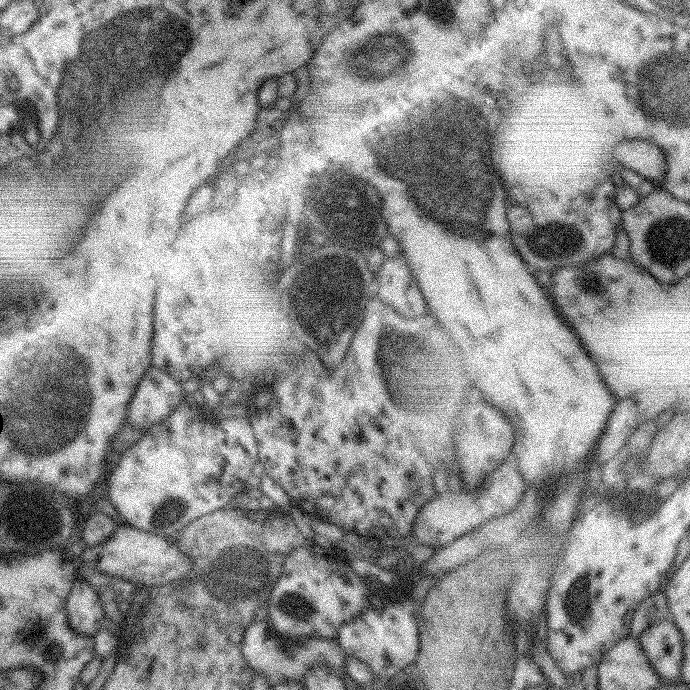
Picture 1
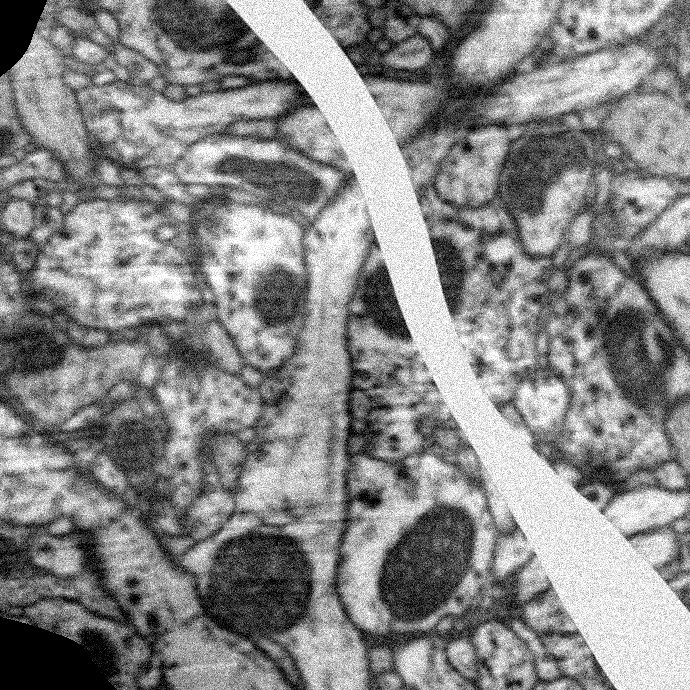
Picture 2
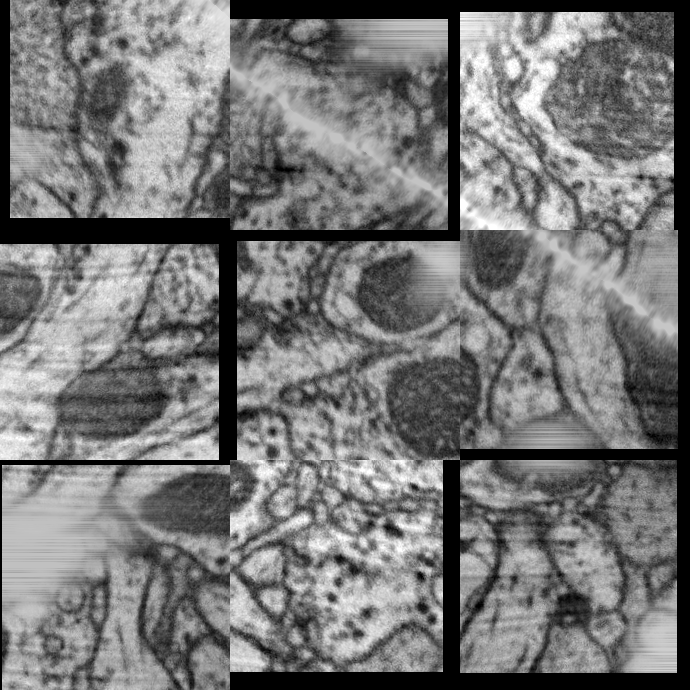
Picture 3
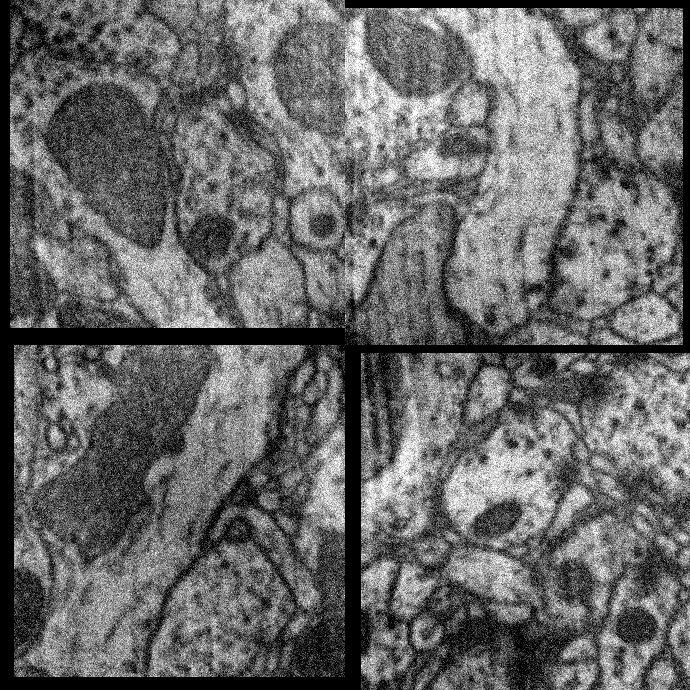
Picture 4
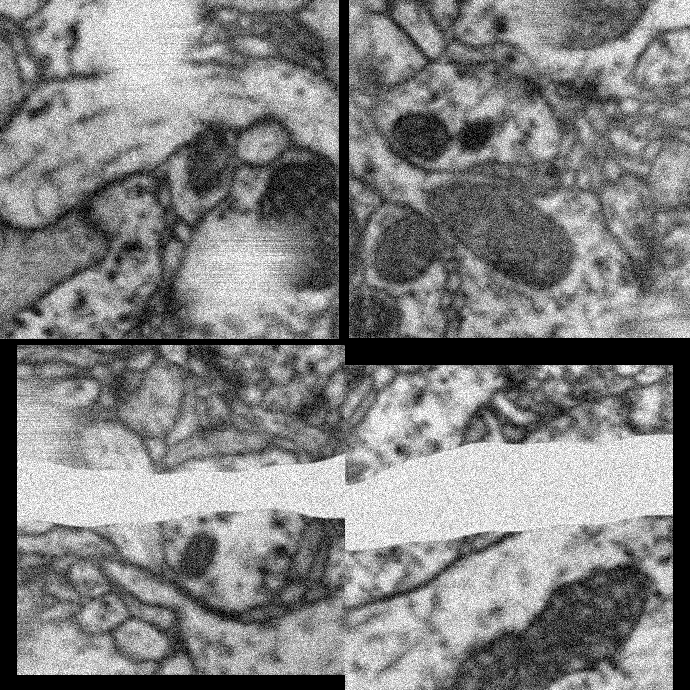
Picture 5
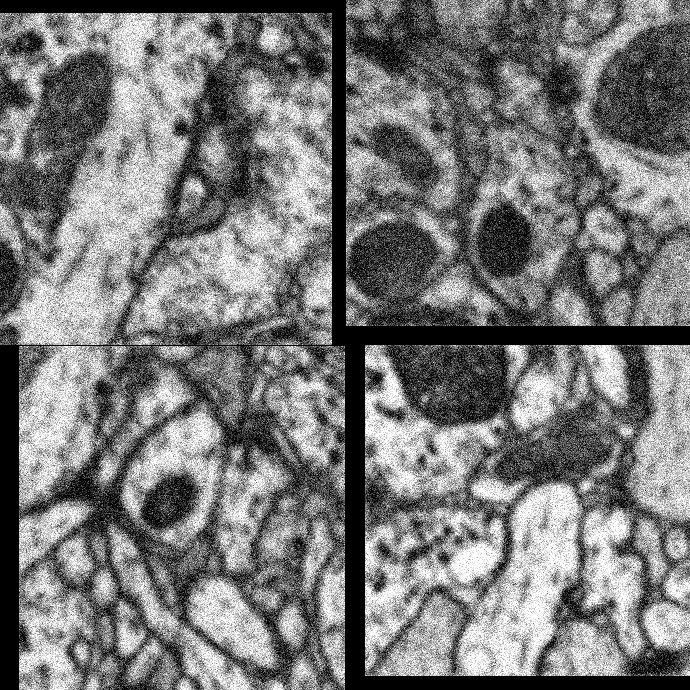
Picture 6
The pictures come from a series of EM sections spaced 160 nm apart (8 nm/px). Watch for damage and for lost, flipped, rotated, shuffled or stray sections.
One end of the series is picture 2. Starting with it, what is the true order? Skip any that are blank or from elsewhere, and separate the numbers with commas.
2, 3, 6, 5, 4, 1

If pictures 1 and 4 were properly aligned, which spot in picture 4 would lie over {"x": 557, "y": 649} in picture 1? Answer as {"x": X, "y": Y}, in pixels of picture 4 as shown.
{"x": 556, "y": 296}

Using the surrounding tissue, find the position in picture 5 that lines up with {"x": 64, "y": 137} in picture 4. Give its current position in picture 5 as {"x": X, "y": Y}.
{"x": 529, "y": 275}

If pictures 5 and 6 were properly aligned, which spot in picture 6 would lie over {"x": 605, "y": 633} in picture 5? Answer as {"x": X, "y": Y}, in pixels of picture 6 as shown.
{"x": 67, "y": 76}

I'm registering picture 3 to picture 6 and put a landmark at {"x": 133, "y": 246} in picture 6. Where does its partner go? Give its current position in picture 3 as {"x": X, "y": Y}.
{"x": 153, "y": 259}

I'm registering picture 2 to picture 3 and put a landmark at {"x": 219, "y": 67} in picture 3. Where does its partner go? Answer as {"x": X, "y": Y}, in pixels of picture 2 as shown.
{"x": 18, "y": 400}

